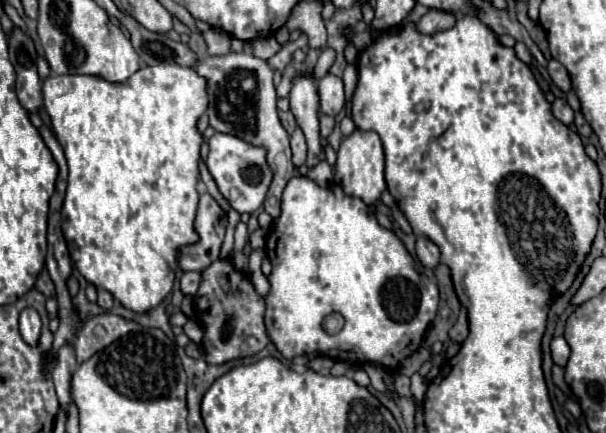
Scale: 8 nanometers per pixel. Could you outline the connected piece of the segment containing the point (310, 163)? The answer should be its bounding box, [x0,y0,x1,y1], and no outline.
[289,76,321,168]

